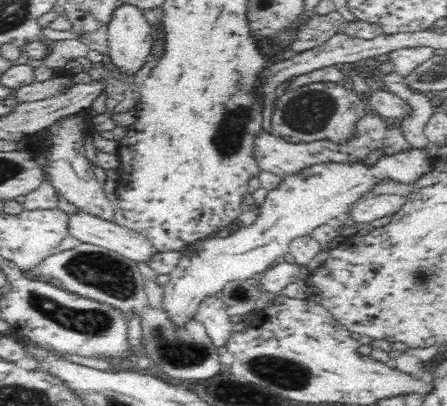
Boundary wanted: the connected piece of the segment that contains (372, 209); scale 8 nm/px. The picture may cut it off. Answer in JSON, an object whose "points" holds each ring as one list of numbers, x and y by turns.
{"points":[[380,194,360,198,352,205,350,213,353,219,360,223,370,223,380,217,396,213,404,205,404,196,396,194]]}

